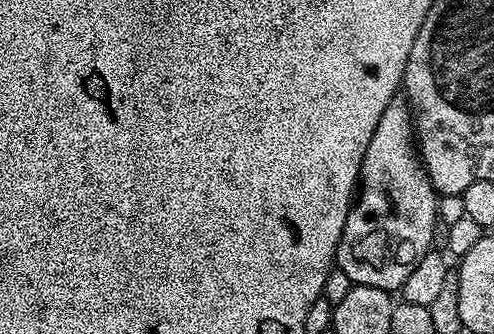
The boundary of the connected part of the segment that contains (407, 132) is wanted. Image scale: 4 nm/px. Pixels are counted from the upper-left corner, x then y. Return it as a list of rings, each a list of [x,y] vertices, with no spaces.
[[[397,95],[389,103],[389,107],[385,107],[385,112],[377,123],[377,131],[373,131],[373,139],[369,139],[369,147],[365,151],[365,159],[359,172],[357,196],[345,219],[339,250],[335,252],[337,268],[345,271],[345,275],[349,275],[349,279],[356,285],[368,285],[388,291],[402,290],[413,267],[417,267],[420,259],[432,248],[435,225],[437,226],[437,194],[431,186],[423,159],[419,156],[415,118],[411,116],[406,96]]]

